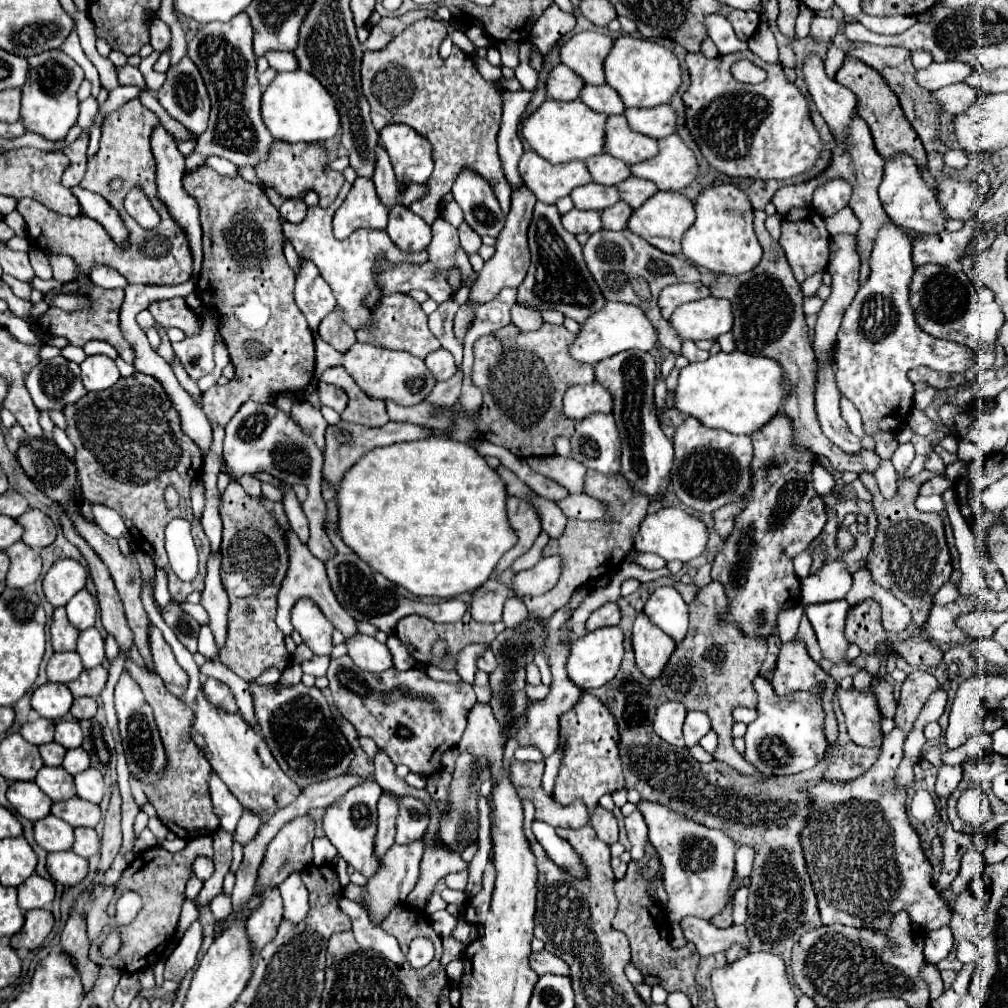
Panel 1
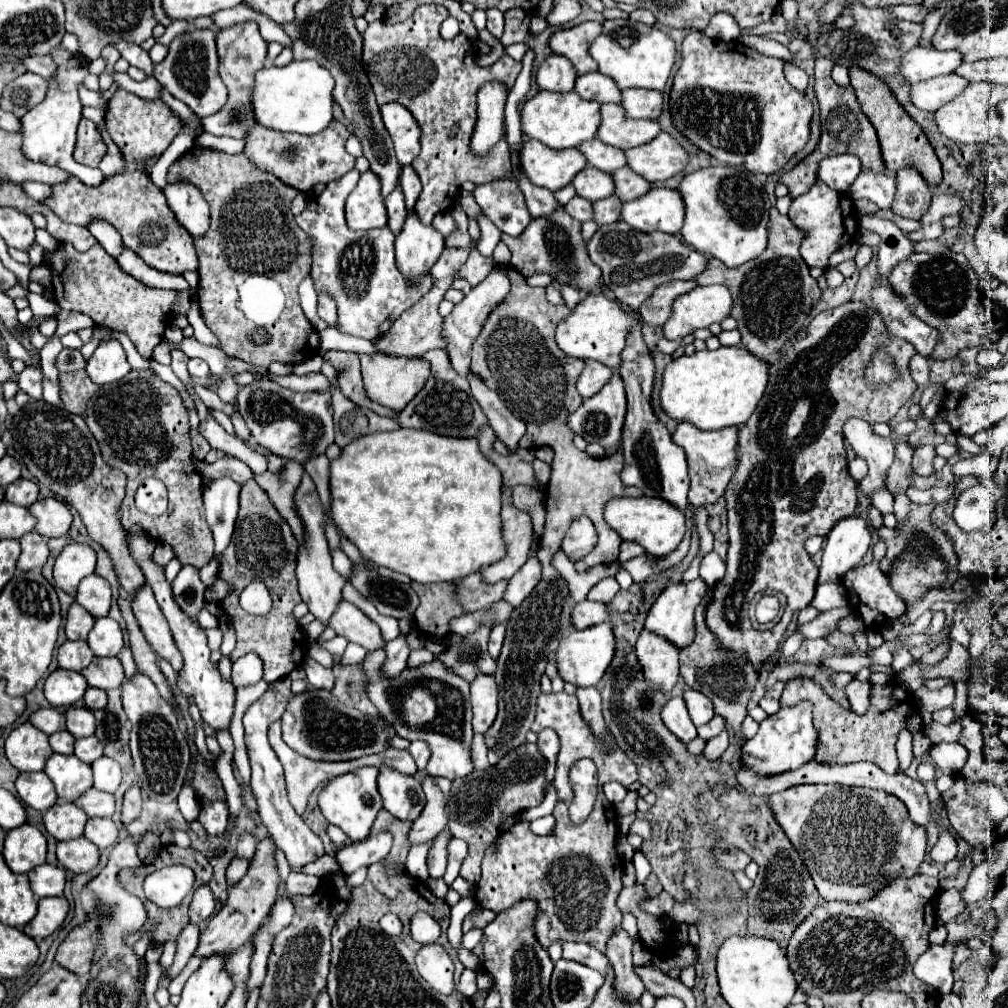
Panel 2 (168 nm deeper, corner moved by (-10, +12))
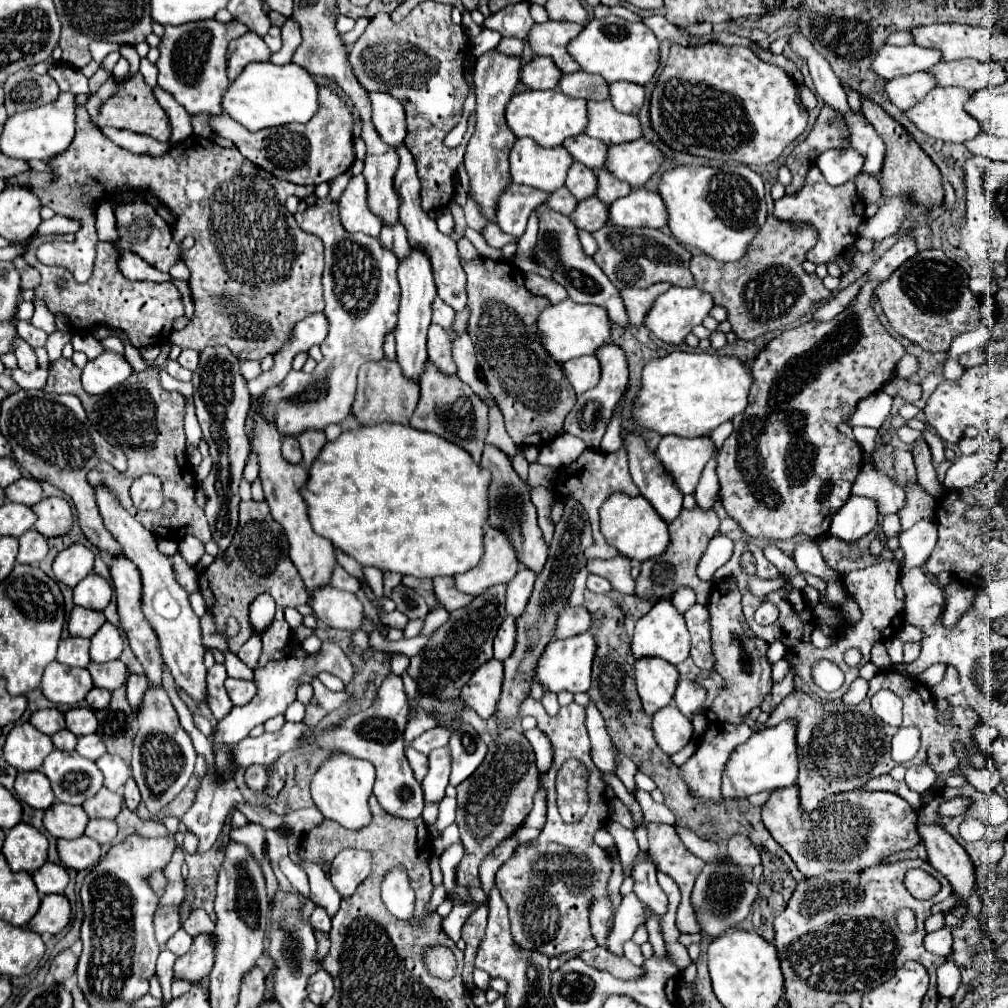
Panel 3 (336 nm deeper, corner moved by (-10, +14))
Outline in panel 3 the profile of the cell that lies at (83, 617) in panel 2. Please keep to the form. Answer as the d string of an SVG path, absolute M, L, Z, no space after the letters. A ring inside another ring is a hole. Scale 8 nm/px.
M75 606L75 608L71 610L69 626L67 626L67 628L69 628L69 634L71 634L71 636L91 638L103 624L105 624L105 616L103 616L103 612Z

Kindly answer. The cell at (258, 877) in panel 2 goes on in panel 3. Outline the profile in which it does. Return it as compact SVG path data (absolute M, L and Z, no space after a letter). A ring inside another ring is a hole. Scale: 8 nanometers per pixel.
M197 936L187 954L179 956L173 968L175 980L187 980L191 984L207 978L215 962L215 946L213 940L205 936Z

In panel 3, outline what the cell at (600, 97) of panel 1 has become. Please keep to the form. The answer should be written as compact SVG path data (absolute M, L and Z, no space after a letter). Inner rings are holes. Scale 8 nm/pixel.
M573 72L567 76L561 76L559 90L573 98L583 100L607 100L609 98L609 84L595 74L587 72Z

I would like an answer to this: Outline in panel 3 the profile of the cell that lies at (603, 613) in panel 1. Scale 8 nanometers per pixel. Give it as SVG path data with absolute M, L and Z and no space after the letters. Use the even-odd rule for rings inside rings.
M565 606L559 612L559 622L555 622L553 640L555 638L571 638L575 634L583 634L583 632L589 630L589 626L591 626L591 614L583 606L579 606L579 608Z

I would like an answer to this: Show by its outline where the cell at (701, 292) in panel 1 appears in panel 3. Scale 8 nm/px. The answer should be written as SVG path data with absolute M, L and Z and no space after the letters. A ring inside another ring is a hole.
M655 284L655 286L649 286L649 288L639 288L639 290L621 290L621 298L623 298L623 304L627 308L627 316L629 316L629 322L631 326L641 326L643 324L643 318L647 314L647 310L651 308L651 302L663 294L671 284Z

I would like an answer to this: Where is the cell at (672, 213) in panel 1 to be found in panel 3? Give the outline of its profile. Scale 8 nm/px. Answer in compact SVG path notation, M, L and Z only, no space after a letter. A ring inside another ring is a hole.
M639 188L609 206L609 222L623 228L665 228L667 210L657 192Z

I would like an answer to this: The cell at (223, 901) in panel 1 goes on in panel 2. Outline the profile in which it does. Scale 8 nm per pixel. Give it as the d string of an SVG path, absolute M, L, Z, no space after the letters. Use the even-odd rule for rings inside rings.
M233 858L231 864L229 864L229 868L227 868L227 884L229 886L237 884L243 878L243 874L247 872L247 868L249 868L249 862L239 860L239 858Z

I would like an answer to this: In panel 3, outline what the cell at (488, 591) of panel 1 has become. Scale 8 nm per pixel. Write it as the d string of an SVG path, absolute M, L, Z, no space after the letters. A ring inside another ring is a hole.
M439 576L439 578L433 578L433 590L435 590L435 596L437 600L441 602L441 606L447 610L447 612L453 612L457 608L463 608L467 606L473 596L469 594L463 594L455 588L453 580L447 578L447 576Z

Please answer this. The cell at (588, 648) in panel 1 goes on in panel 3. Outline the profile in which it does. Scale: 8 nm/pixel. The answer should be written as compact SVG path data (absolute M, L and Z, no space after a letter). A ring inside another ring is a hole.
M585 632L573 638L565 640L555 640L547 644L547 650L541 654L537 666L535 666L535 680L549 692L559 694L559 692L587 692L591 684L591 664L595 656L595 638L593 634Z

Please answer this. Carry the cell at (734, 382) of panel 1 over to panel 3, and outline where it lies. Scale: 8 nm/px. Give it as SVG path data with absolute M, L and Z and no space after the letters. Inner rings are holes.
M675 350L643 366L641 388L633 400L631 420L635 426L661 436L675 434L681 438L699 438L745 410L751 384L751 372L745 368L745 362L735 356Z

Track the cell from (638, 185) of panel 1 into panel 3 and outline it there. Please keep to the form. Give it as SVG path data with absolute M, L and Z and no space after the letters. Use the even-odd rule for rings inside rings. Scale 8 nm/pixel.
M601 168L597 172L597 198L601 202L605 202L607 206L613 204L617 198L625 196L631 192L631 186L627 186L627 182L617 180L613 174L609 174L605 168Z

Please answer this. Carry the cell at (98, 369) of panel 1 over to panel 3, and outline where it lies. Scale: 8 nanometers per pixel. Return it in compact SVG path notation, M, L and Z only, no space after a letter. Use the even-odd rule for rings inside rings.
M107 350L99 358L85 364L81 380L85 392L93 396L101 396L107 394L107 390L123 384L131 376L131 372L133 370L123 356Z

